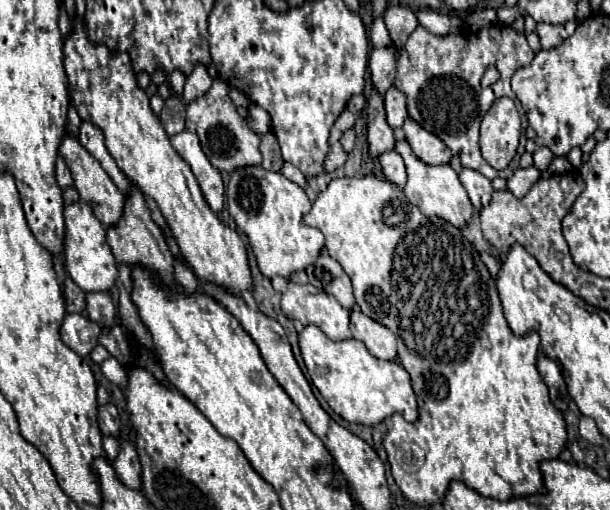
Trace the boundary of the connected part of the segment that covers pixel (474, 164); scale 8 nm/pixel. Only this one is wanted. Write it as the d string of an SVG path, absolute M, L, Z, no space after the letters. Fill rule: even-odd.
M494 24L490 28L478 30L476 34L450 34L450 36L434 36L426 32L422 26L418 26L408 36L404 48L400 48L394 86L402 90L408 98L408 116L414 118L428 132L436 134L452 150L452 154L460 158L462 166L478 170L490 180L494 180L496 176L510 178L518 168L518 160L524 152L526 138L522 136L518 154L510 162L510 166L504 168L504 172L498 172L486 166L480 154L478 130L482 116L496 98L510 96L518 104L516 94L510 88L510 78L518 68L528 66L532 58L534 52L526 42L524 32L516 32L512 26L506 24ZM488 66L498 68L500 80L490 88L482 88L480 78Z

